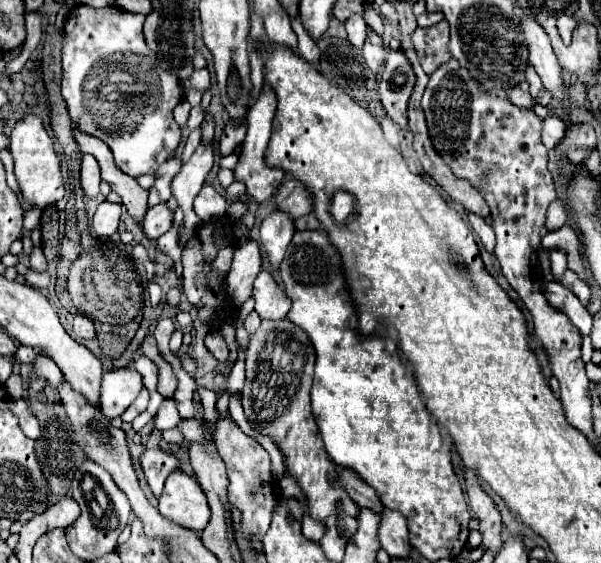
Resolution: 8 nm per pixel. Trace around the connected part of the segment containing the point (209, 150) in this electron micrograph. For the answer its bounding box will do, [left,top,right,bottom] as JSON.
[171,147,213,249]

